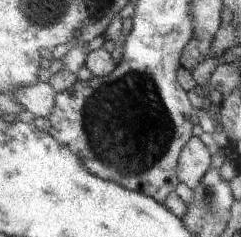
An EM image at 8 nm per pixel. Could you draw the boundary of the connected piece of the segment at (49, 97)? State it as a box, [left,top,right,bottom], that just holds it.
[16,82,57,118]

